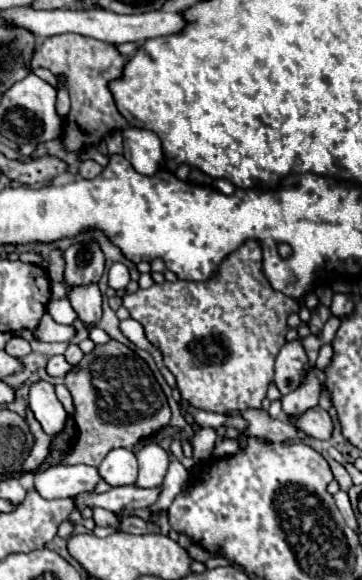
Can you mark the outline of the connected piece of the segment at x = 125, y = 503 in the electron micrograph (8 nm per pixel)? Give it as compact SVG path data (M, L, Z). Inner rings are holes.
M136 484L132 486L118 486L118 488L110 488L104 494L92 494L92 492L84 492L76 496L78 508L82 510L84 506L100 506L112 512L122 512L122 510L136 510L136 508L150 508L156 504L158 496L160 496L162 488L136 488Z

